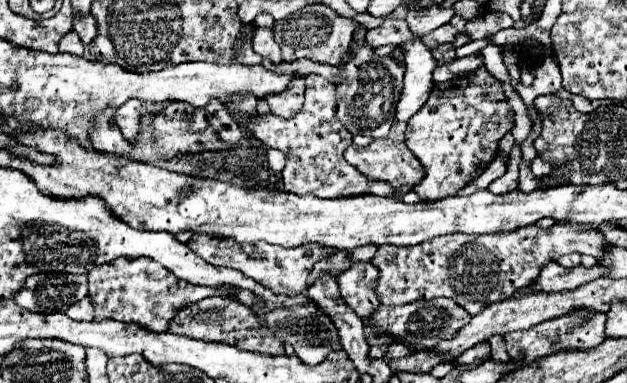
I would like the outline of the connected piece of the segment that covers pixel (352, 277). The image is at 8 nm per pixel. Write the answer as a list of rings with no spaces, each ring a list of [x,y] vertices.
[[[356,261],[350,269],[342,271],[336,279],[340,285],[342,299],[362,319],[368,319],[380,305],[376,297],[380,271],[368,261]]]

